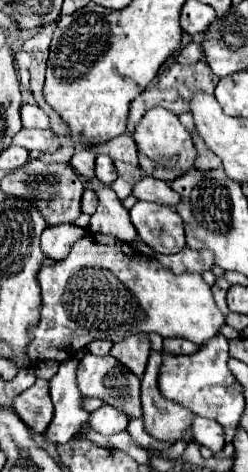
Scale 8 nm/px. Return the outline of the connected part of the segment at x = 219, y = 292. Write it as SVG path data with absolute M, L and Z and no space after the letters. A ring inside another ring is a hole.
M217 279L217 283L211 287L213 289L213 295L215 295L215 303L217 303L217 307L227 315L229 313L229 309L227 309L227 303L225 303L225 295L227 295L227 289L229 289L231 285L225 281L225 279Z

